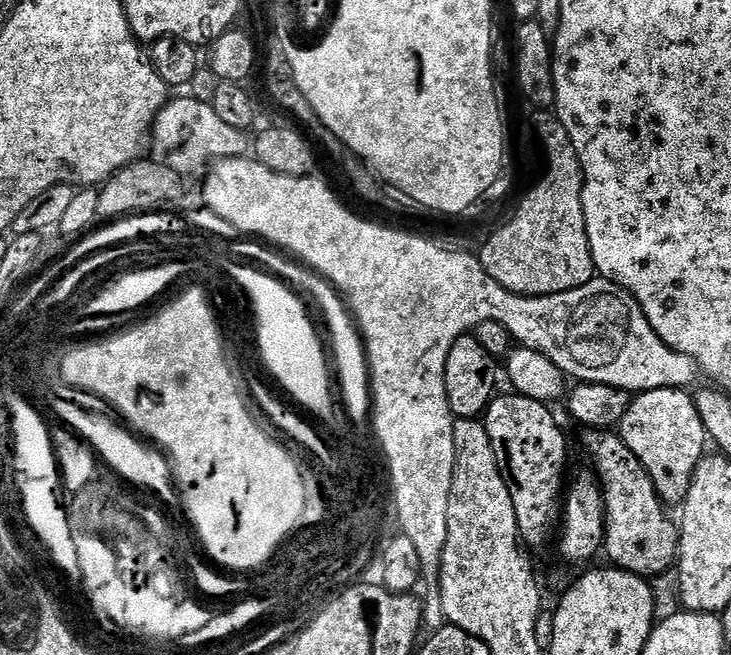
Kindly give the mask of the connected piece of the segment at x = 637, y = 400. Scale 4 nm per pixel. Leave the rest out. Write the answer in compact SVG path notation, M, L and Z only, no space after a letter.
M660 388L641 391L631 397L623 416L619 417L619 439L643 464L656 484L665 505L683 505L696 468L706 455L704 447L710 444L708 429L696 405L693 393L684 388Z

